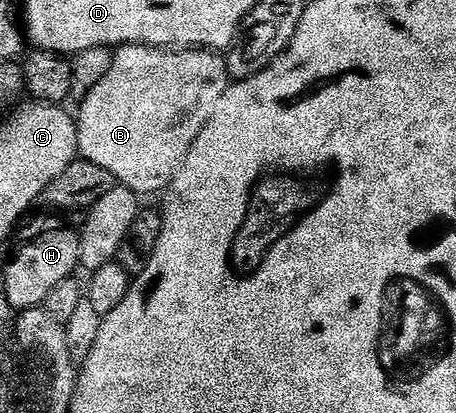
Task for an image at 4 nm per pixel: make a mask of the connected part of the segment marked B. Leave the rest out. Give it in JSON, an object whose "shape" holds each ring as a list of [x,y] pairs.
{"shape":[[[133,45],[117,48],[113,52],[108,73],[104,73],[104,77],[100,77],[100,81],[91,91],[85,92],[83,99],[86,100],[83,101],[82,108],[76,111],[78,150],[81,158],[90,159],[96,165],[108,169],[108,173],[112,173],[121,186],[128,187],[135,193],[141,193],[145,196],[144,194],[150,195],[153,191],[165,192],[170,182],[174,180],[175,173],[181,169],[182,162],[188,157],[196,137],[200,137],[200,133],[206,127],[206,122],[212,117],[212,113],[220,101],[220,97],[224,97],[226,88],[230,86],[231,82],[230,74],[226,71],[225,58],[221,54],[212,51],[205,49],[182,49],[177,51],[156,47],[135,47]]]}

